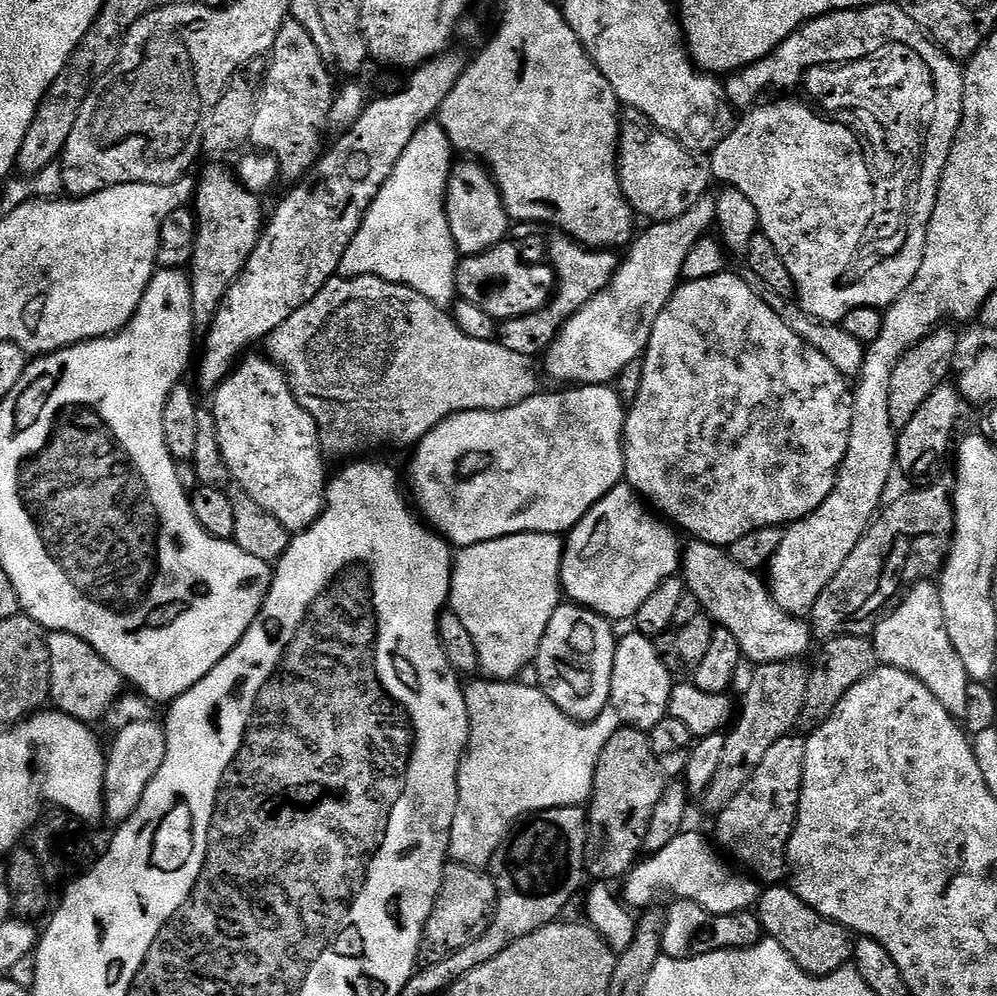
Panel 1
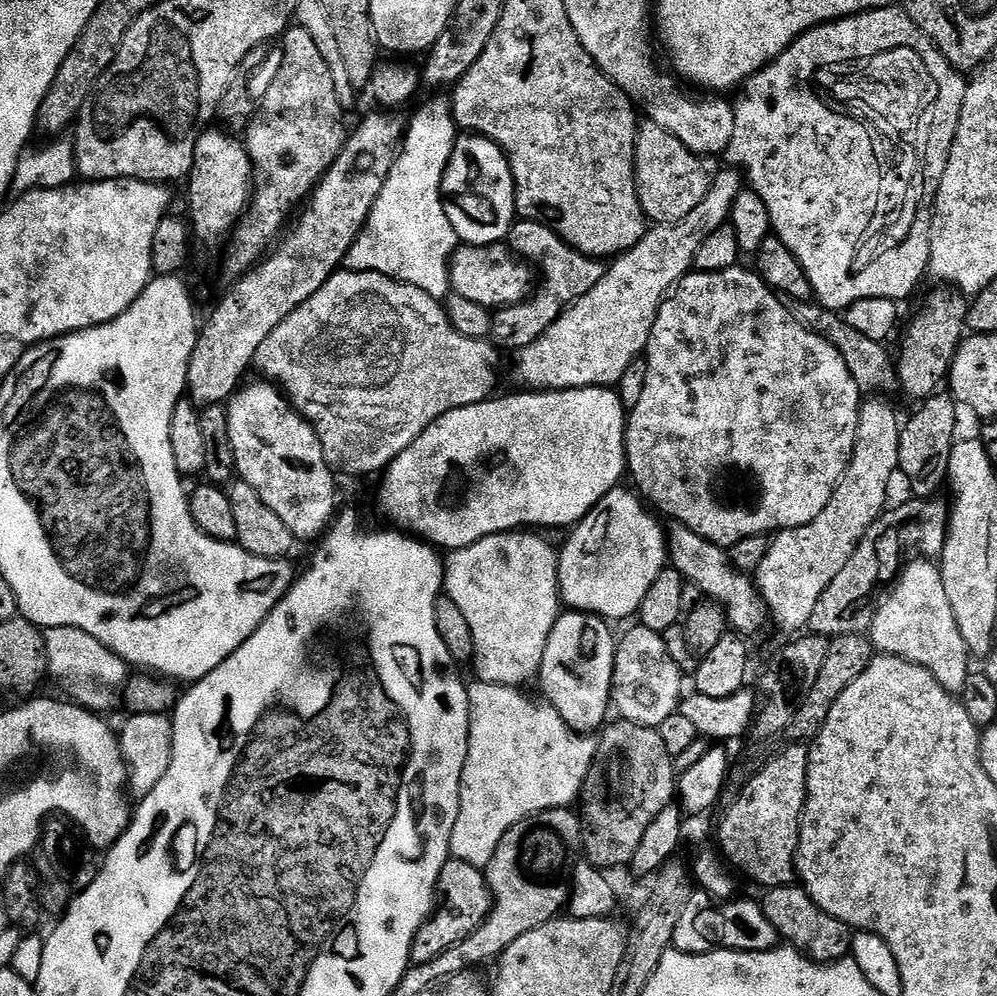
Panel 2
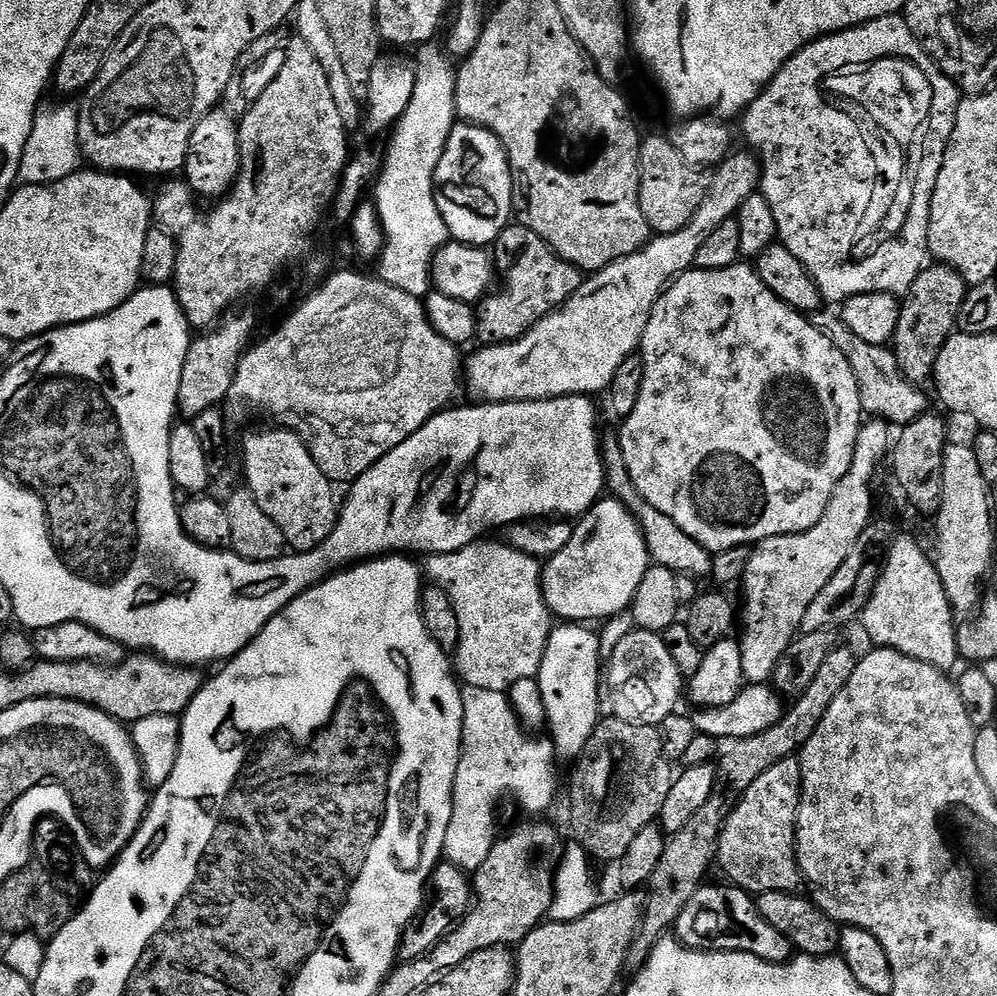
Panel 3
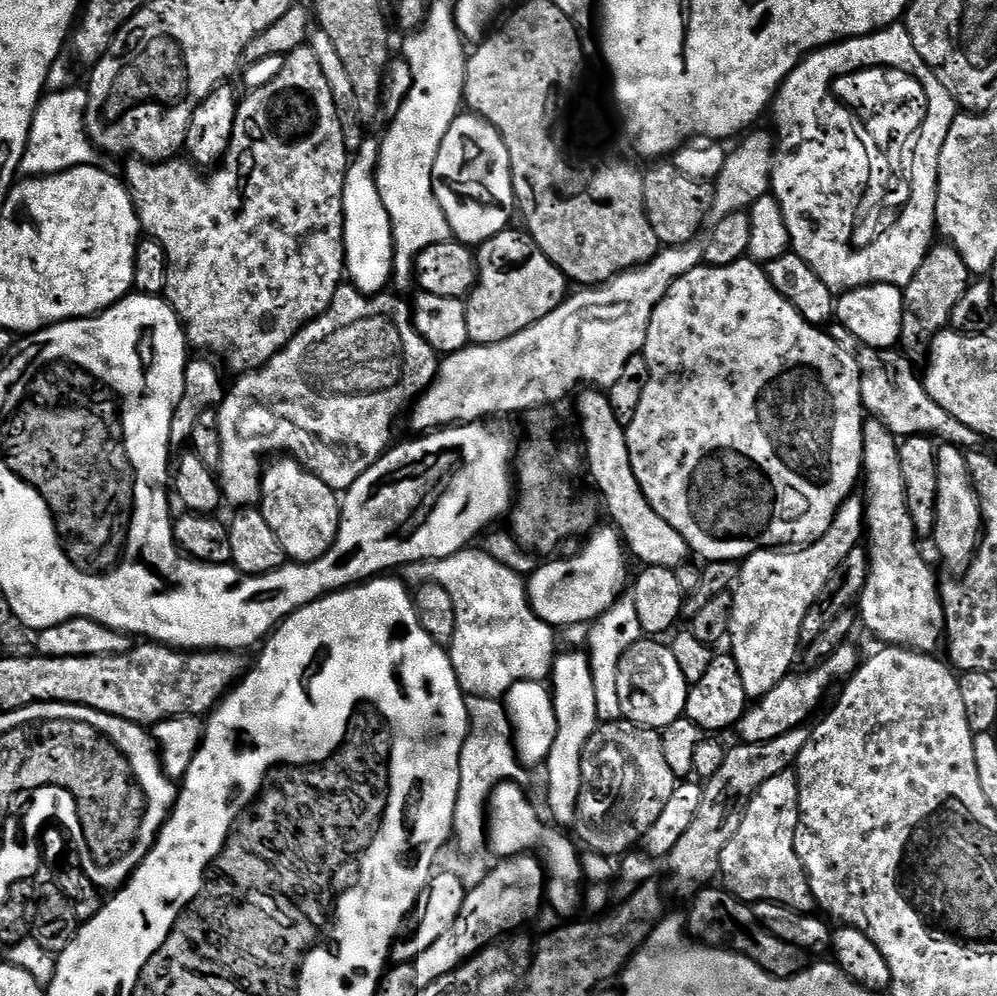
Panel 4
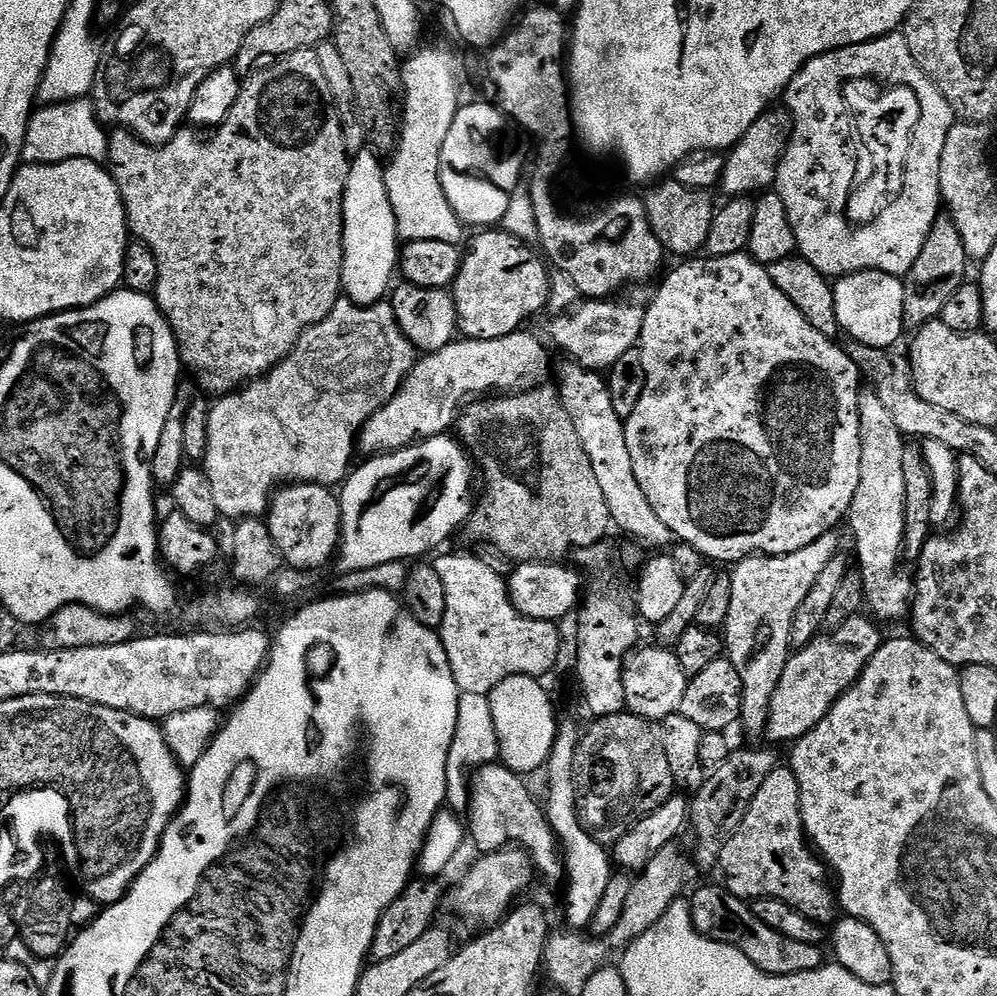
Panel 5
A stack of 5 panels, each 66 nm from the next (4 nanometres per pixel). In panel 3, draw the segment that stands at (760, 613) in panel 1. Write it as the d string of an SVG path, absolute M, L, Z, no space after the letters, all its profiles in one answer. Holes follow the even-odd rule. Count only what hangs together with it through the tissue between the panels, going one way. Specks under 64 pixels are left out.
M605 435L602 440L602 455L604 458L604 474L606 477L606 488L615 499L635 517L636 524L639 525L643 533L645 546L653 565L669 568L670 571L682 576L693 578L707 577L712 570L712 556L701 546L695 544L666 514L654 510L640 494L638 494L628 471L626 470L626 460L622 458L619 439L615 435Z

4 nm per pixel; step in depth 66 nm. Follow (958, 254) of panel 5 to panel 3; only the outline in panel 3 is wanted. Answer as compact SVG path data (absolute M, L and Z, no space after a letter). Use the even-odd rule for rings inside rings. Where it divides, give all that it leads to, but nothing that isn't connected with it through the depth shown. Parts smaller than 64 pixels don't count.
M939 262L925 267L924 271L914 278L914 286L905 292L898 314L898 326L894 330L890 347L896 355L900 374L909 384L924 386L933 379L942 346L956 332L958 310L962 310L966 285L948 265Z

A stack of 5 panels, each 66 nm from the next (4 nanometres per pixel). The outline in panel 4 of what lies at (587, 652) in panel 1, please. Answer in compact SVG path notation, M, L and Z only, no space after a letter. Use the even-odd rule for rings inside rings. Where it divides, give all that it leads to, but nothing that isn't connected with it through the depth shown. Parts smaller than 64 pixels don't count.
M561 651L552 661L550 691L554 702L554 714L558 722L558 734L554 746L546 761L548 768L548 808L557 825L575 825L576 807L582 790L582 750L586 742L595 734L601 723L598 708L595 705L594 680L591 678L591 666L587 651Z

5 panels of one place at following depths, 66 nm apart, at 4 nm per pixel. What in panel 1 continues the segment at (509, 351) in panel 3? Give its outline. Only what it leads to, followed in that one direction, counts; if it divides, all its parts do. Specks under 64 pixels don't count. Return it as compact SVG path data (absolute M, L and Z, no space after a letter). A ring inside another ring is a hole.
M706 194L686 214L682 214L673 220L661 220L649 223L644 233L637 235L631 241L627 249L628 257L619 261L616 273L611 282L593 300L586 302L574 318L566 322L566 326L554 338L554 342L543 353L544 368L556 380L565 380L563 383L568 386L583 386L586 384L611 385L612 379L619 374L623 368L628 368L632 363L639 361L645 350L648 349L648 339L652 333L654 322L658 314L666 306L666 302L675 294L678 283L681 281L682 262L686 262L686 254L694 250L699 240L713 231L716 223L716 202L711 195Z

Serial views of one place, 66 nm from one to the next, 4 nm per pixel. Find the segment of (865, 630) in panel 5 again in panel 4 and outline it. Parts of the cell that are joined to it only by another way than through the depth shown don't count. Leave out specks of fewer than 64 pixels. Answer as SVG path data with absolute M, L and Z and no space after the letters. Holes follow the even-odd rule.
M845 642L829 656L812 666L809 672L798 673L797 671L795 674L789 674L785 680L778 682L778 686L774 686L774 690L770 690L770 694L760 697L745 711L738 723L739 739L745 744L770 742L770 738L782 738L790 730L805 725L808 722L806 721L808 715L819 706L820 699L827 694L828 687L835 680L847 681L848 677L856 671L861 660L862 656L856 653L852 642Z

